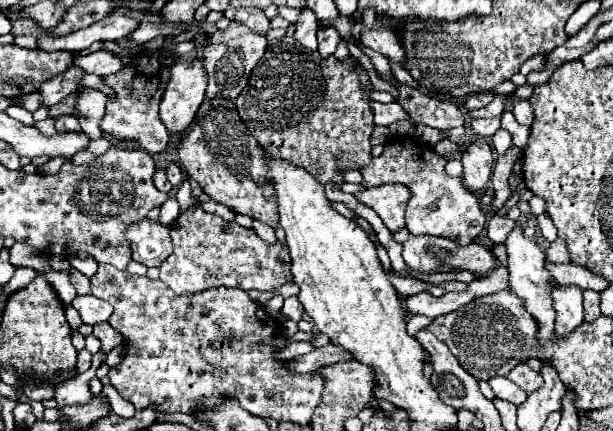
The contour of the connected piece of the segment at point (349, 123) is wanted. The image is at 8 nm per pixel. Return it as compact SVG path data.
M293 37L275 39L269 43L265 55L259 59L255 69L249 75L247 87L243 93L239 93L237 111L243 119L243 123L251 129L255 139L259 139L261 147L275 159L275 161L287 161L295 167L307 169L323 187L325 197L329 201L342 202L357 215L366 219L373 227L378 241L385 247L389 256L391 267L402 277L412 277L408 273L408 267L402 258L403 246L397 243L391 232L383 224L381 218L371 208L360 203L353 194L343 193L339 187L345 183L343 173L349 169L363 169L371 163L371 131L373 131L373 111L371 111L371 99L369 93L361 87L359 71L355 67L355 59L347 57L345 61L339 61L335 55L321 57L319 51L309 51L303 45L299 45Z

